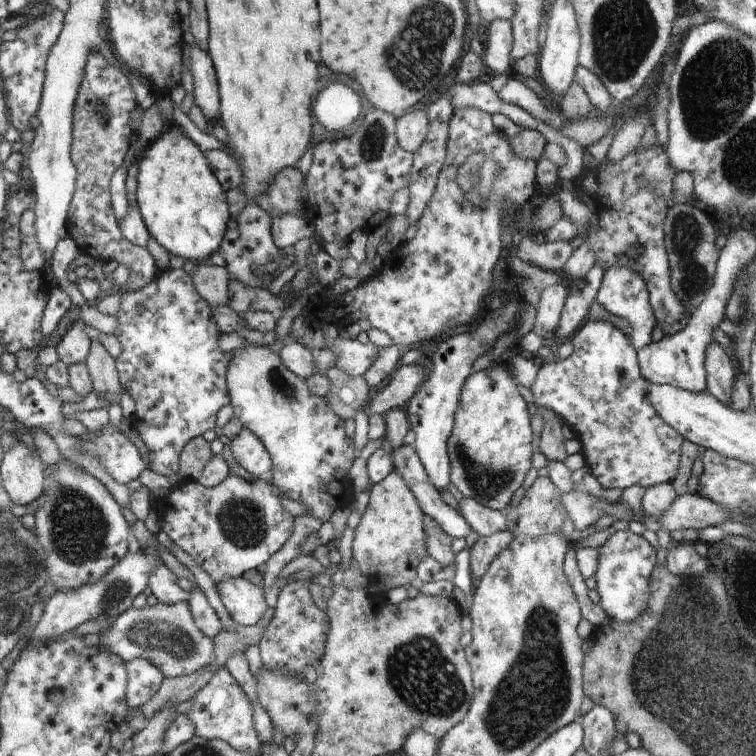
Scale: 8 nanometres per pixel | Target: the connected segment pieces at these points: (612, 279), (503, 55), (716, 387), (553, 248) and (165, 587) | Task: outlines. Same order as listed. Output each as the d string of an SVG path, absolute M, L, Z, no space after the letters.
M622 264L606 270L596 301L606 311L614 316L623 318L630 324L632 332L627 337L636 351L652 343L655 320L654 316L652 316L652 308L650 308L648 290L644 280L640 278L640 274L634 274L630 268Z
M494 20L483 34L484 63L496 74L512 74L513 30L508 20Z
M715 341L708 344L704 368L706 368L708 393L724 406L728 406L732 400L730 396L734 390L736 369L731 364L728 354Z
M530 237L522 238L520 244L512 249L523 262L556 274L561 273L573 252L571 241L536 244Z
M156 566L148 576L148 586L152 595L164 605L187 601L191 592L185 592L177 584L178 578L165 566Z

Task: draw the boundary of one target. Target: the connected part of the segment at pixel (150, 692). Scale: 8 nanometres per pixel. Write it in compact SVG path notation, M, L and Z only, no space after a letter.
M134 658L123 662L127 671L126 701L129 708L138 708L152 698L160 689L164 676L152 662L144 658Z

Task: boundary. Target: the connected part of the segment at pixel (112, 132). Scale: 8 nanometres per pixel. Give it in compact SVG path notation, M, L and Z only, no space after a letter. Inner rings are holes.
M92 48L88 54L88 61L84 66L84 77L80 80L80 87L76 96L73 111L72 141L70 158L76 167L75 195L67 213L67 233L76 242L82 254L96 257L102 262L116 261L118 264L130 268L128 281L119 289L120 292L134 292L148 286L157 277L157 265L147 248L140 248L128 242L122 236L116 216L111 204L110 182L114 172L125 162L129 150L130 136L132 136L132 120L130 114L137 106L137 101L132 92L128 78L111 62L101 56L99 48Z

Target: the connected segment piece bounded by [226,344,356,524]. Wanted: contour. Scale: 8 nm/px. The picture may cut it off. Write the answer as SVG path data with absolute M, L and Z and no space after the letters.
M244 346L232 350L232 360L228 364L226 383L230 403L234 415L244 428L248 428L256 438L260 438L264 450L272 460L271 483L280 490L281 496L301 502L306 508L310 518L318 518L322 524L330 521L333 513L339 508L352 507L354 500L354 486L350 481L349 472L352 462L356 460L355 447L352 438L345 432L345 422L336 416L325 397L312 394L308 390L304 379L293 374L268 346Z

